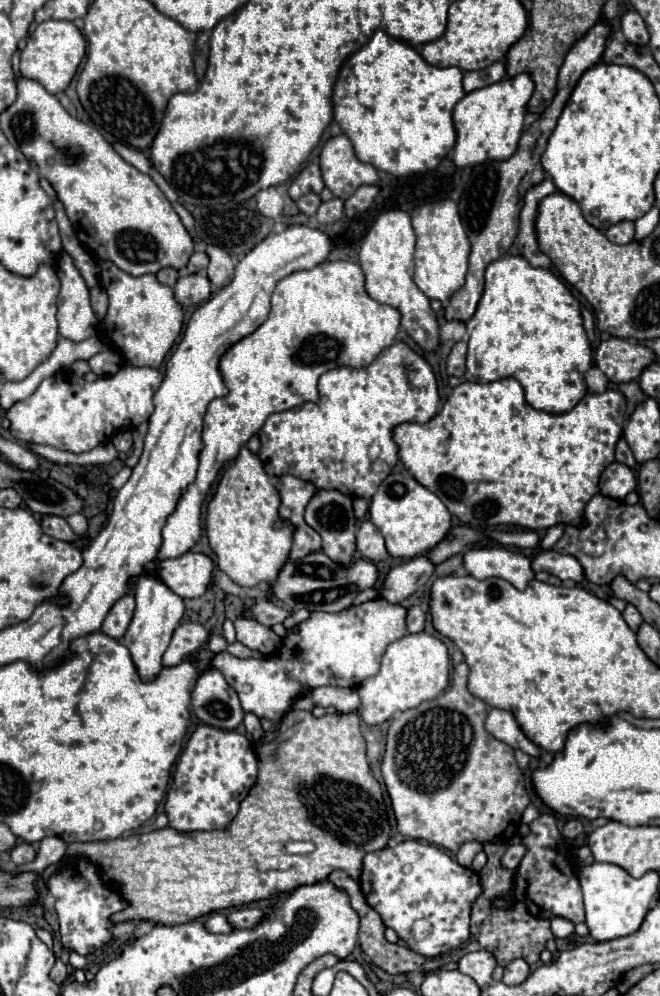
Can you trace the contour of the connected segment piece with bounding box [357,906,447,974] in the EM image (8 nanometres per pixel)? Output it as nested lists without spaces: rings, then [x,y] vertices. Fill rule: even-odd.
[[[361,906],[357,910],[361,926],[359,926],[359,944],[361,950],[371,958],[375,966],[389,974],[403,972],[431,972],[439,970],[447,960],[443,956],[425,958],[417,952],[411,952],[407,946],[397,946],[385,940],[385,926],[379,914],[371,906]]]

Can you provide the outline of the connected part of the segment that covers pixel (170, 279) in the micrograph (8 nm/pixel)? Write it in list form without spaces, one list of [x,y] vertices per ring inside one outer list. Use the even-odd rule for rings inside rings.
[[[161,268],[157,272],[157,280],[163,282],[163,284],[167,284],[167,286],[173,286],[177,278],[179,278],[179,270],[175,270],[175,268]]]

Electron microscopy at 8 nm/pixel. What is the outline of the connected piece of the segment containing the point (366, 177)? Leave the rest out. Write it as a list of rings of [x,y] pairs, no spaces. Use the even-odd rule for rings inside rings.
[[[339,134],[325,142],[319,156],[323,182],[339,200],[347,200],[363,184],[377,182],[377,170],[371,164],[359,162],[355,150],[351,156],[351,148],[349,138]]]

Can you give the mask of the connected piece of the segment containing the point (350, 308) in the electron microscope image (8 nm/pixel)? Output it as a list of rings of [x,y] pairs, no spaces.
[[[349,260],[323,262],[311,270],[293,272],[291,276],[283,278],[273,292],[269,318],[253,334],[233,344],[221,358],[219,368],[229,388],[229,394],[209,404],[209,410],[205,414],[205,428],[203,428],[205,448],[199,454],[197,478],[181,496],[177,510],[167,518],[167,524],[163,528],[163,544],[157,554],[157,560],[181,556],[193,548],[193,544],[201,536],[201,504],[205,500],[205,494],[209,492],[211,482],[217,478],[219,468],[239,454],[239,448],[245,446],[249,438],[261,430],[261,426],[271,414],[291,410],[305,402],[319,400],[317,382],[321,374],[341,366],[363,368],[371,364],[371,360],[375,360],[375,356],[383,348],[395,342],[399,326],[401,326],[401,314],[395,308],[387,304],[379,304],[373,298],[369,298],[369,294],[365,292],[365,274],[355,262],[349,262]]]

